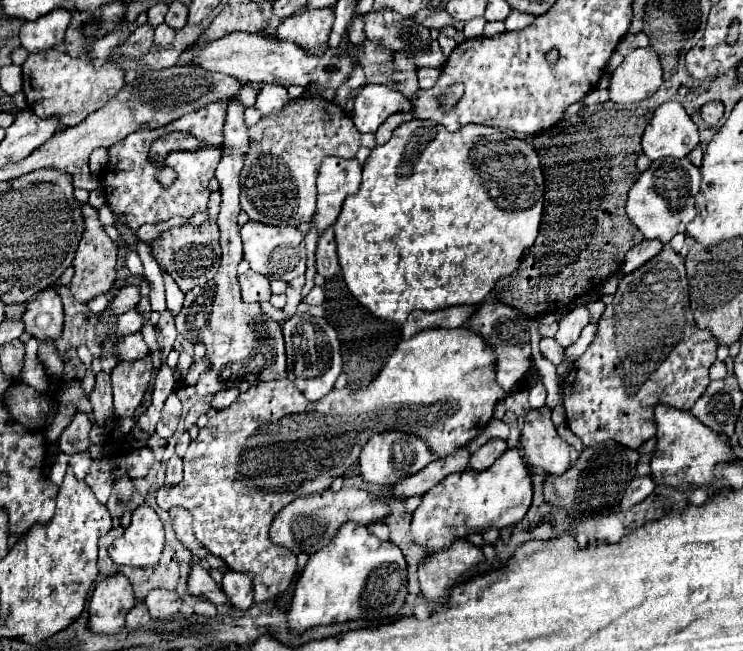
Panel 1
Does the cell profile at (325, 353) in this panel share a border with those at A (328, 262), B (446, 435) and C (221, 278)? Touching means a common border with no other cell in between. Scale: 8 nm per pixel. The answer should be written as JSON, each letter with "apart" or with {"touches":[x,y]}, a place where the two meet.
{"A":"apart","B":{"touches":[303,393]},"C":{"touches":[284,351]}}

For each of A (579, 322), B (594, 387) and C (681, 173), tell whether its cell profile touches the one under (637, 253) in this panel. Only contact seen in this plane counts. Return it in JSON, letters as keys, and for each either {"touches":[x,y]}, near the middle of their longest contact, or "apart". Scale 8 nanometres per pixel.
{"A":"apart","B":{"touches":[646,262]},"C":{"touches":[656,238]}}

